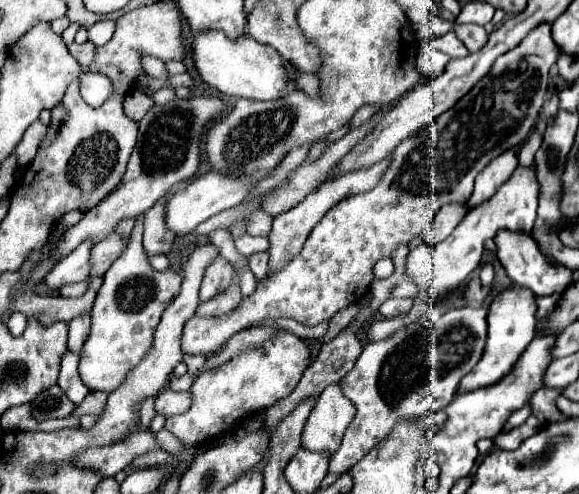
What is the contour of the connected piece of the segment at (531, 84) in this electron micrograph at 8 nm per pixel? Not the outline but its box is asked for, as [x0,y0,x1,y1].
[182,24,562,354]

